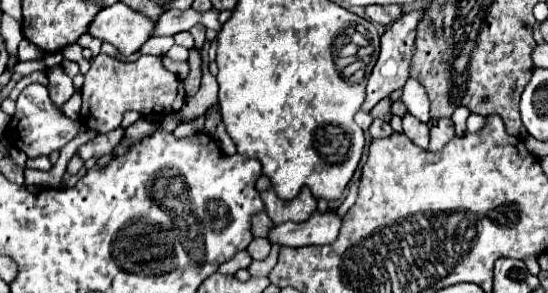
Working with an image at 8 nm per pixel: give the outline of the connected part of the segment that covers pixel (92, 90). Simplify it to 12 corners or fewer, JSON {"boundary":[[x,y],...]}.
{"boundary":[[98,54],[80,122],[102,134],[124,112],[166,116],[184,84],[158,56]]}

